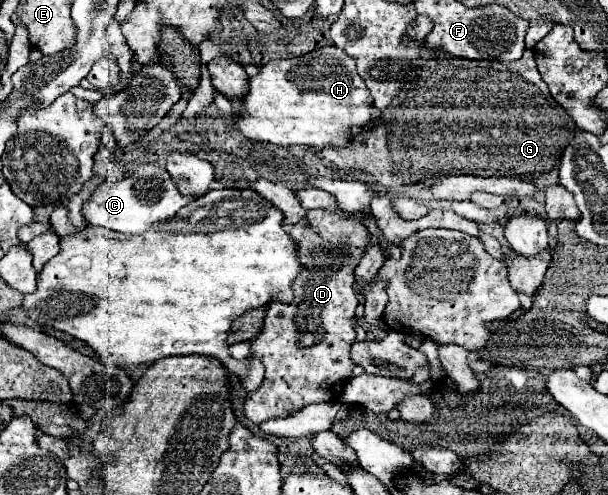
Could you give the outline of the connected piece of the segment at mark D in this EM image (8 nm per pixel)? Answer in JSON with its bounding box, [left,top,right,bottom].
[245,209,379,423]

